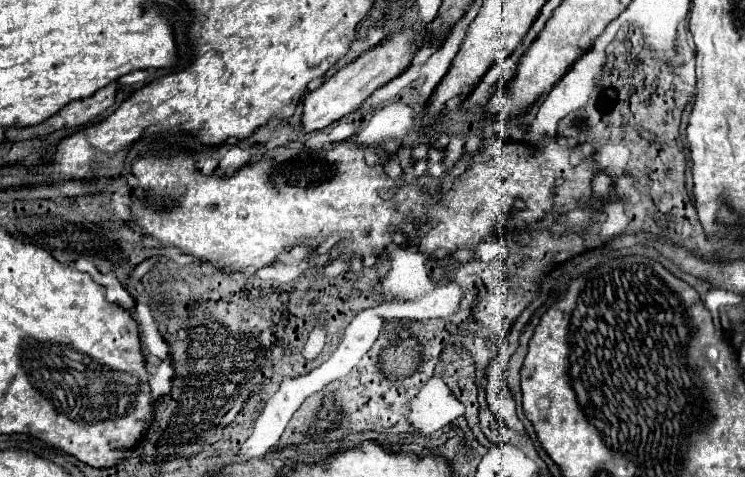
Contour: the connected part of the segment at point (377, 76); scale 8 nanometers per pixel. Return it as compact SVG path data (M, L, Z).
M408 28L404 32L400 32L398 36L394 36L392 40L388 40L384 46L376 46L368 52L364 52L360 58L356 58L352 64L344 66L342 70L338 70L332 78L324 80L324 84L320 88L316 88L314 92L304 96L304 114L302 114L302 130L308 132L316 132L316 130L324 130L330 124L338 122L342 116L358 110L358 106L372 96L378 88L382 88L384 84L388 84L392 78L396 78L400 72L404 72L404 68L410 64L412 60L412 52L410 46L414 44L414 30Z

